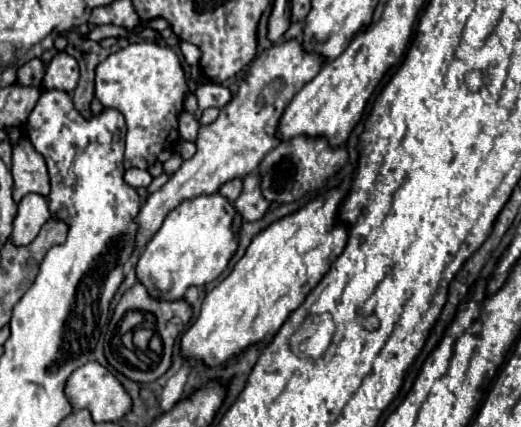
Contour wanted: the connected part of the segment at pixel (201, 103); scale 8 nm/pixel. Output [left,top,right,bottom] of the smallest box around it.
[194,83,230,119]

